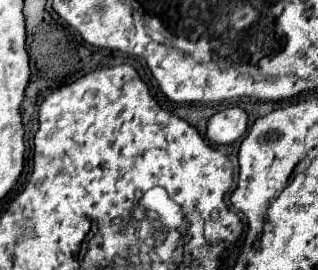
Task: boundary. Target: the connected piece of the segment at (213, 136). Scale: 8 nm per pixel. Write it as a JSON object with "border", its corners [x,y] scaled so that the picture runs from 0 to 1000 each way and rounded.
{"border":[[[755,396],[698,404],[654,441],[648,507],[686,537],[736,530],[767,500],[774,456],[780,456],[780,426]]]}

